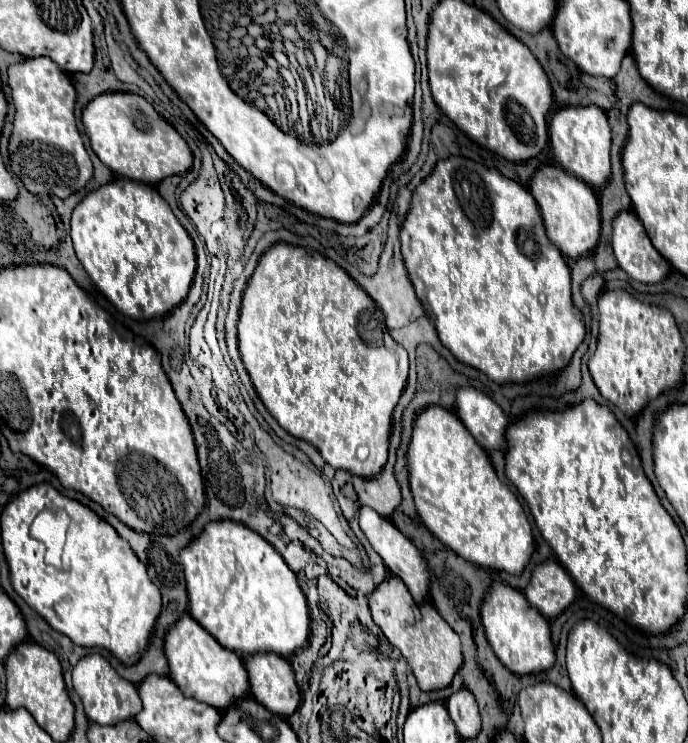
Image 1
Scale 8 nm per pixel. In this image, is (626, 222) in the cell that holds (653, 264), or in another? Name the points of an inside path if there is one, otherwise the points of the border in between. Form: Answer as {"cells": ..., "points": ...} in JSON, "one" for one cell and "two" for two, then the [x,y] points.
{"cells":"one","points":[[634,246]]}

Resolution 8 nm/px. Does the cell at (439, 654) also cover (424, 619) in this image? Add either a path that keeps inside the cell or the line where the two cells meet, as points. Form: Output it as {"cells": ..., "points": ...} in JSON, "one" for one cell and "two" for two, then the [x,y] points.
{"cells":"one","points":[[431,636]]}

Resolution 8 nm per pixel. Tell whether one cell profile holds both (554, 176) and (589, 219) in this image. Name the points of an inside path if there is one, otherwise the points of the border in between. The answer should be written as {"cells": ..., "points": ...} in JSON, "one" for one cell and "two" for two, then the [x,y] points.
{"cells":"one","points":[[573,189]]}

